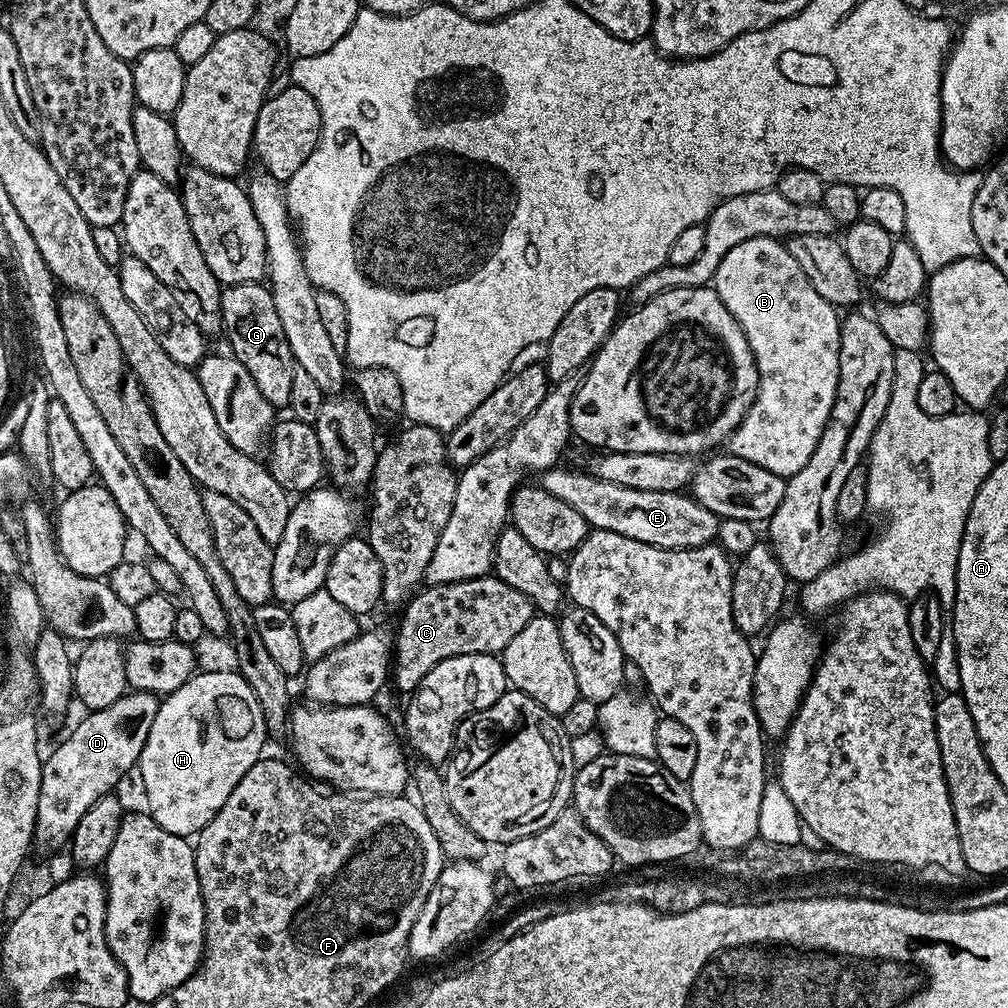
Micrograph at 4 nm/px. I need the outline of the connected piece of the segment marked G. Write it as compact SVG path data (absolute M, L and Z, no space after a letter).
M246 282L230 285L220 294L220 327L222 336L228 339L231 355L254 378L262 398L270 406L283 410L292 400L292 387L298 377L298 365L286 342L286 330L282 330L282 318L278 318L278 306L274 306L272 289L264 282Z

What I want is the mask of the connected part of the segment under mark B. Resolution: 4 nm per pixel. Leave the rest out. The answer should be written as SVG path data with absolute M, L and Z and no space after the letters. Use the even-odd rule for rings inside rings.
M754 237L734 246L718 263L714 287L726 310L730 310L738 326L742 326L742 334L746 334L746 342L750 342L760 371L760 389L744 421L727 441L727 451L785 478L798 474L798 470L810 462L810 454L814 454L814 446L818 446L818 438L822 438L822 430L834 406L841 317L833 304L810 286L810 278L802 274L802 266L794 262L790 250L779 239Z

